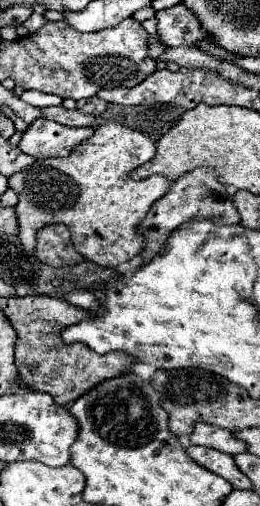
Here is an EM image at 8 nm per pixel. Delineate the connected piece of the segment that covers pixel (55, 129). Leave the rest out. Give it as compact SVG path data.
M48 118L34 120L20 138L20 148L34 158L68 156L74 146L90 138L94 128L68 128Z

